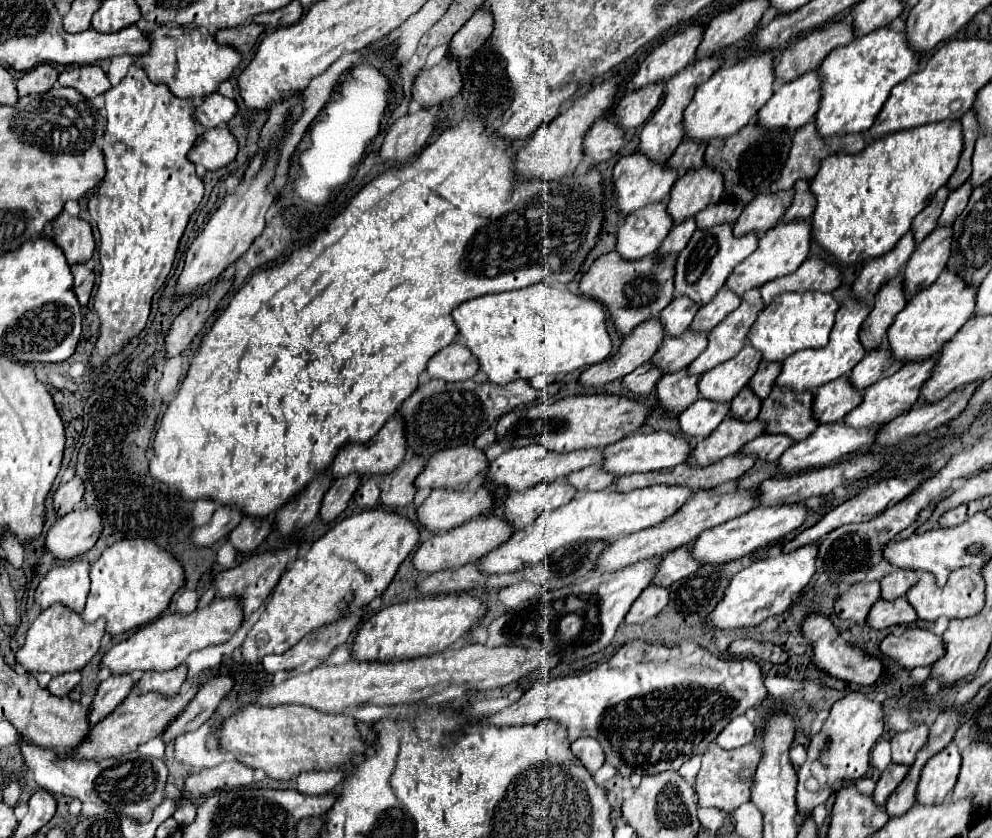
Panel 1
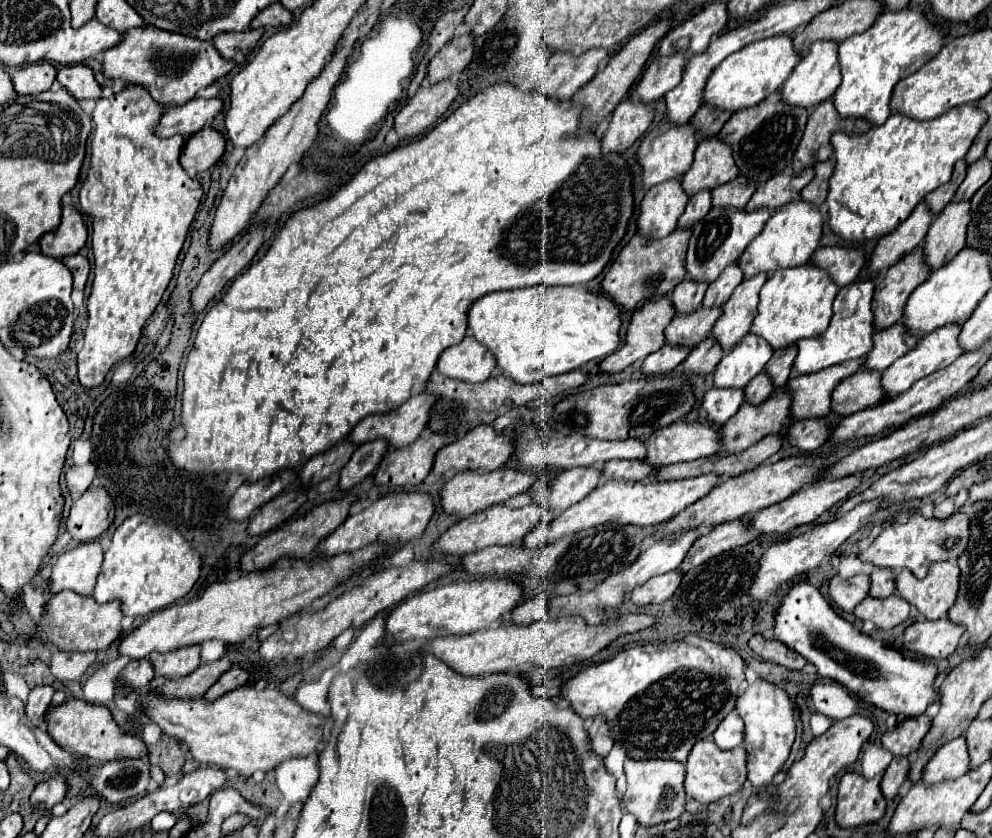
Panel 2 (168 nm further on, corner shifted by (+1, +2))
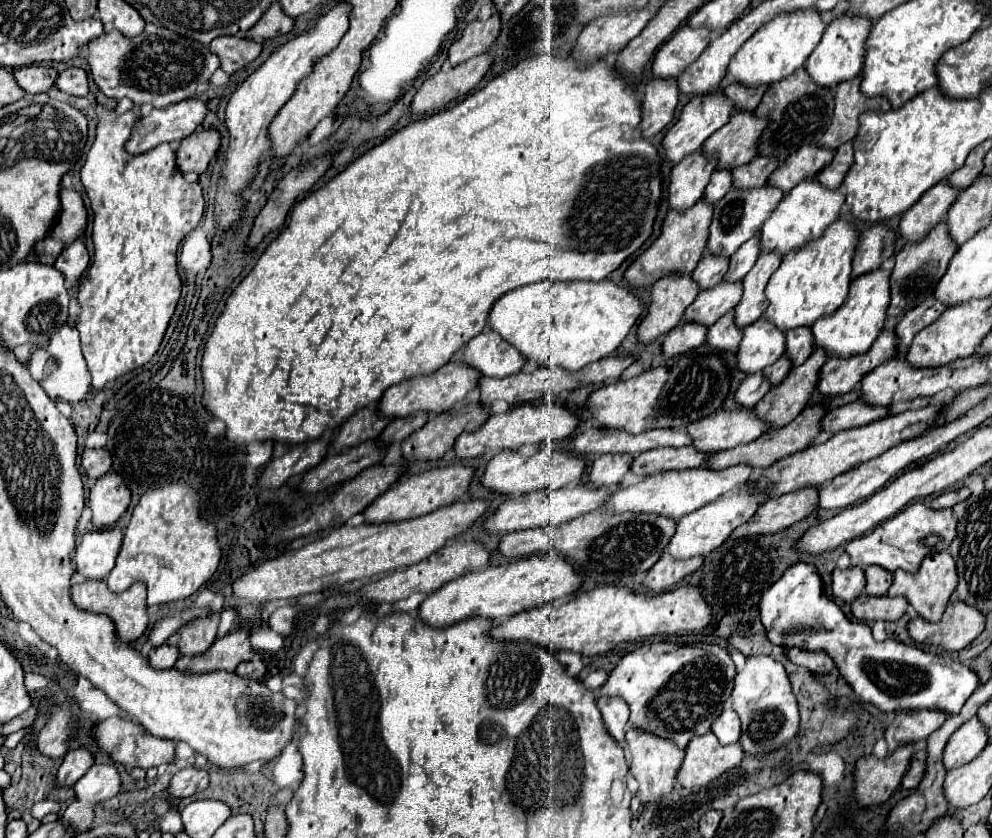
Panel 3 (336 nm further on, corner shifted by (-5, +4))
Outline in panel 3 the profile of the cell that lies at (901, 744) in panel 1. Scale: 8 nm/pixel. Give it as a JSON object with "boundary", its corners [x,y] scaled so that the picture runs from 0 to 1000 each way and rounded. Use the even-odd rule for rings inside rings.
{"boundary":[[[911,847],[907,850],[901,862],[893,869],[893,885],[895,897],[899,900],[903,893],[911,888],[923,888],[933,883],[940,874],[944,874],[954,859],[954,852],[948,847]]]}

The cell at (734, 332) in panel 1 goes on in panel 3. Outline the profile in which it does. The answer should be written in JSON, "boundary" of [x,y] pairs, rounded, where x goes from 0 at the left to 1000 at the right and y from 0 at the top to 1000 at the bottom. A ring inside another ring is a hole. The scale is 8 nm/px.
{"boundary":[[[768,303],[760,315],[760,320],[750,329],[750,351],[744,365],[740,368],[740,384],[742,389],[746,389],[746,394],[768,379],[770,360],[774,363],[770,344],[776,329],[784,322],[786,313],[788,308],[782,308],[780,303]]]}

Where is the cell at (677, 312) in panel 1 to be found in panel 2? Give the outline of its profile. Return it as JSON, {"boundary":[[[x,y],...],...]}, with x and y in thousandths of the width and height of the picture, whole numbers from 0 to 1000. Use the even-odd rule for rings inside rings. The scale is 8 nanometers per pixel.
{"boundary":[[[700,334],[685,337],[679,344],[679,351],[677,351],[677,360],[679,360],[681,372],[683,375],[700,372],[708,363],[708,356],[712,351],[712,344],[714,344],[714,339],[704,339]]]}

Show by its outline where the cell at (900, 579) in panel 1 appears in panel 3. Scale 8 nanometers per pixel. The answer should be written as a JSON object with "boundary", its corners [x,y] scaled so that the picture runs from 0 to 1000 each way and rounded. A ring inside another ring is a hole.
{"boundary":[[[873,675],[873,709],[875,711],[893,711],[899,699],[901,687],[887,675]]]}

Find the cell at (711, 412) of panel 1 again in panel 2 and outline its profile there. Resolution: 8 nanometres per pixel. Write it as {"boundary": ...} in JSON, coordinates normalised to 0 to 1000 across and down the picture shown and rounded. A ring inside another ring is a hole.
{"boundary":[[[718,463],[716,468],[712,468],[708,487],[712,489],[714,501],[722,506],[732,506],[748,482],[750,482],[748,463]]]}

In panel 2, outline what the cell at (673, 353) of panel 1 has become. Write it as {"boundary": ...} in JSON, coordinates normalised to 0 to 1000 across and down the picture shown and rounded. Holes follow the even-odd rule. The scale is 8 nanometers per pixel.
{"boundary":[[[712,365],[704,368],[700,375],[681,375],[675,389],[671,391],[673,411],[677,413],[690,411],[700,415],[716,399],[726,375],[728,375],[728,368],[712,368]]]}

